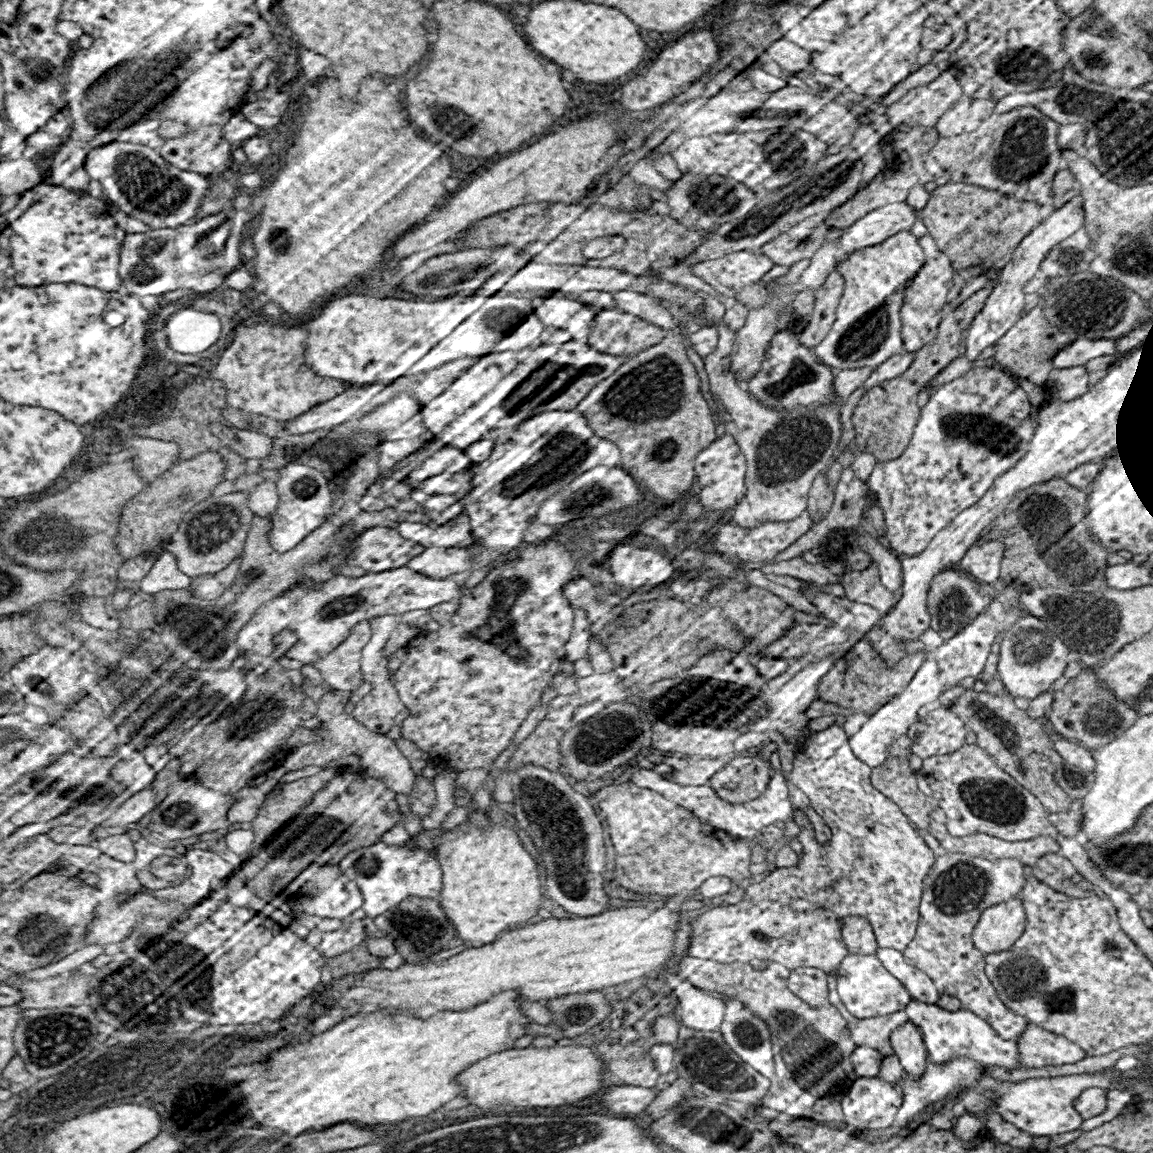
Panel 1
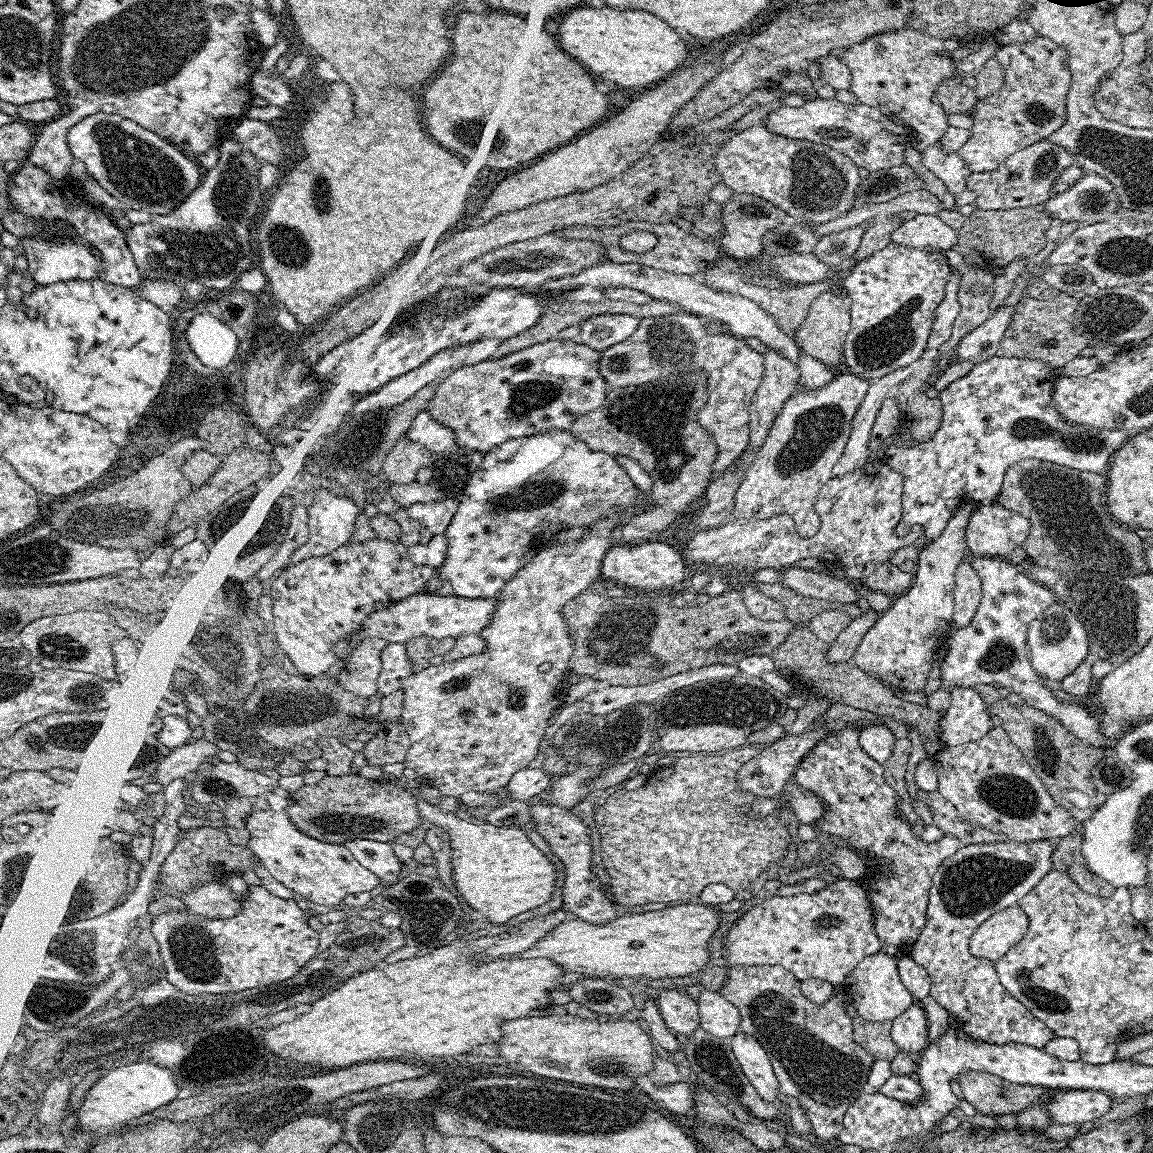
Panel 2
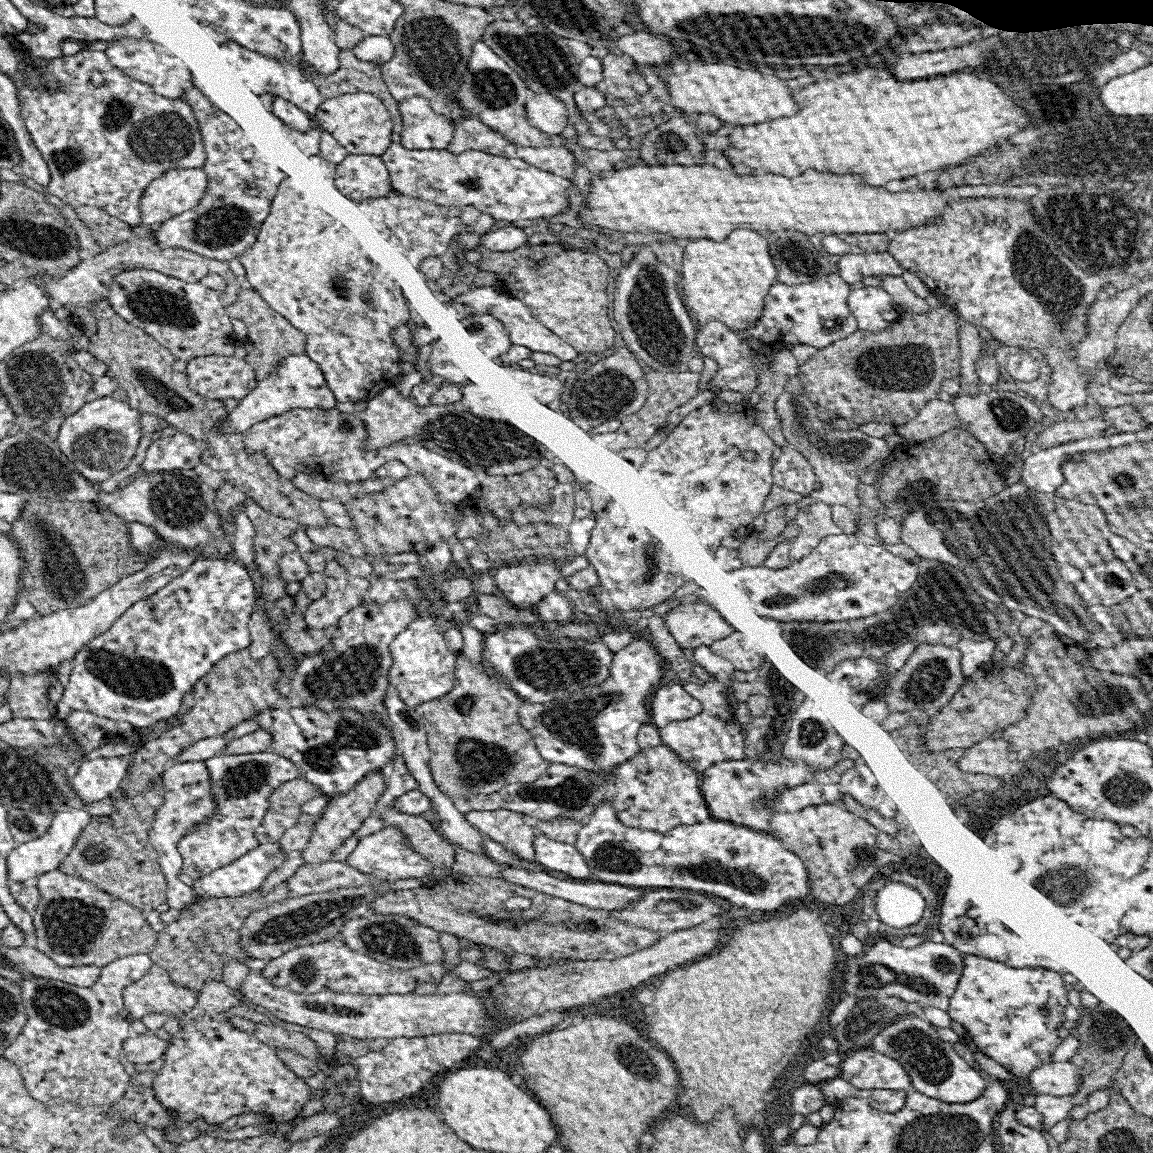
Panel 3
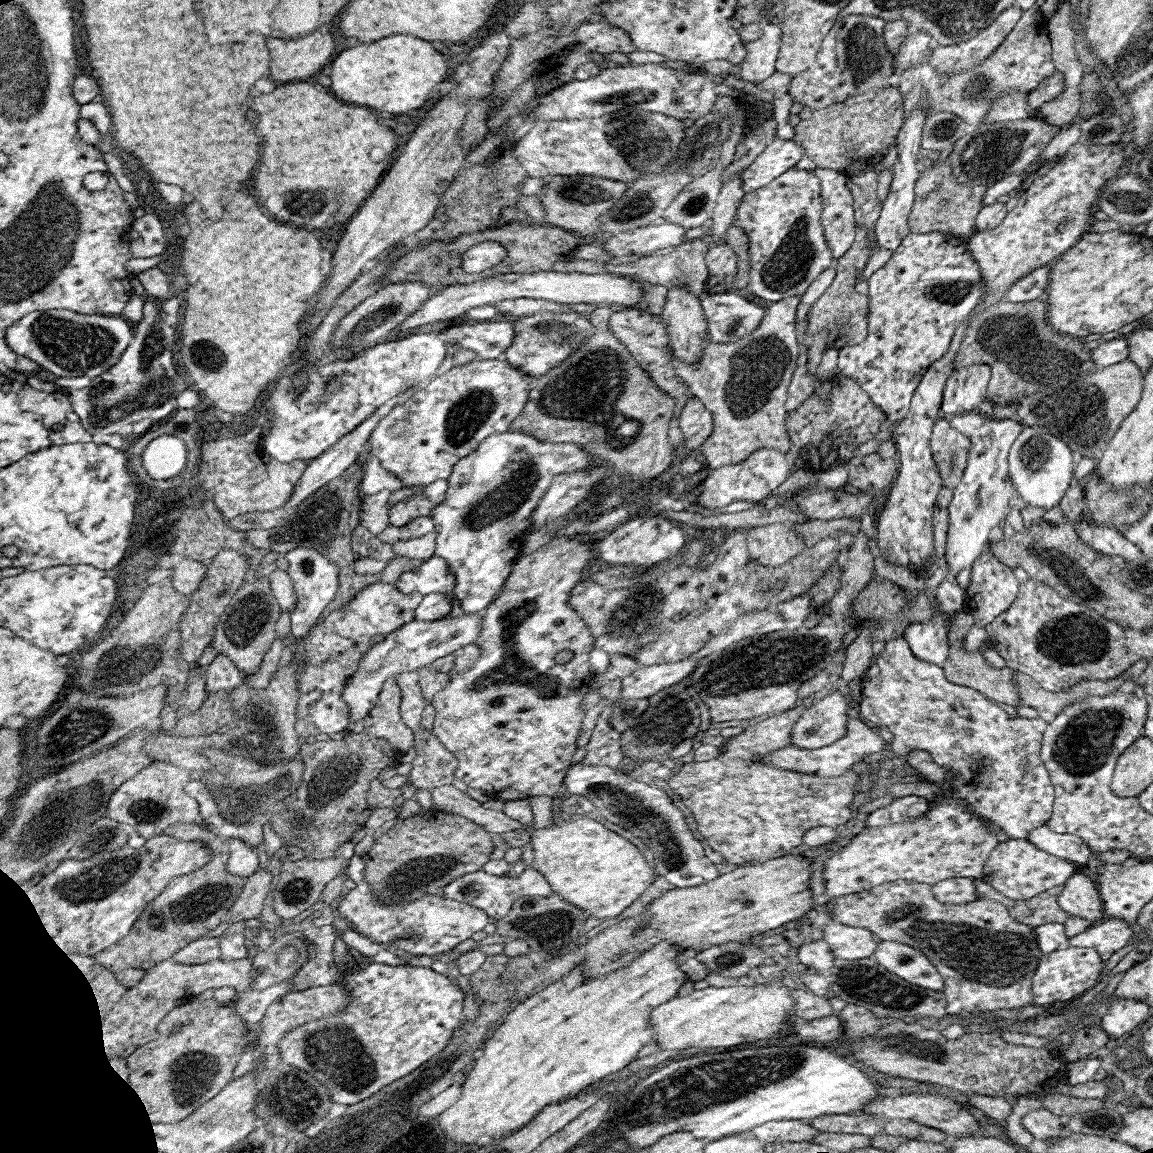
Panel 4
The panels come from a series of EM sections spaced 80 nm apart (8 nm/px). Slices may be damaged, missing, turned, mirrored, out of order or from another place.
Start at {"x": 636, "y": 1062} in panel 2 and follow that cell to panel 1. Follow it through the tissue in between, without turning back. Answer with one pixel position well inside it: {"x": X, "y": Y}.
{"x": 553, "y": 1076}

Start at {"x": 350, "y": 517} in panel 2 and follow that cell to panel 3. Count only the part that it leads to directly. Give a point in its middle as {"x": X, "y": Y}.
{"x": 739, "y": 790}

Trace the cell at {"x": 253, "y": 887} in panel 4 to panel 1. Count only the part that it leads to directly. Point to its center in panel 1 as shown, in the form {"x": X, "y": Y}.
{"x": 133, "y": 810}

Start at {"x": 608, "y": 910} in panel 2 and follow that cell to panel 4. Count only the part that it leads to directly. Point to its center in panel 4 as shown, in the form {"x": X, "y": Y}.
{"x": 638, "y": 807}

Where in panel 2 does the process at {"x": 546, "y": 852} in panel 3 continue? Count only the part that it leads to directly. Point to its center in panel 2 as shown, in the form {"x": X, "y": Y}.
{"x": 602, "y": 331}

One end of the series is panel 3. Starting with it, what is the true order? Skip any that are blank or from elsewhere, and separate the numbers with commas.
3, 1, 4, 2

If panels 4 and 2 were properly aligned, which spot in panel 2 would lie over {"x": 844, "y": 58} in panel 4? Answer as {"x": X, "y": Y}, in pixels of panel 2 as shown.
{"x": 1020, "y": 177}

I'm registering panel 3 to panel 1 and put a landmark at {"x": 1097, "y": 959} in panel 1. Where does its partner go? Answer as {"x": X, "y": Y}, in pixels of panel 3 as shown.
{"x": 77, "y": 147}

